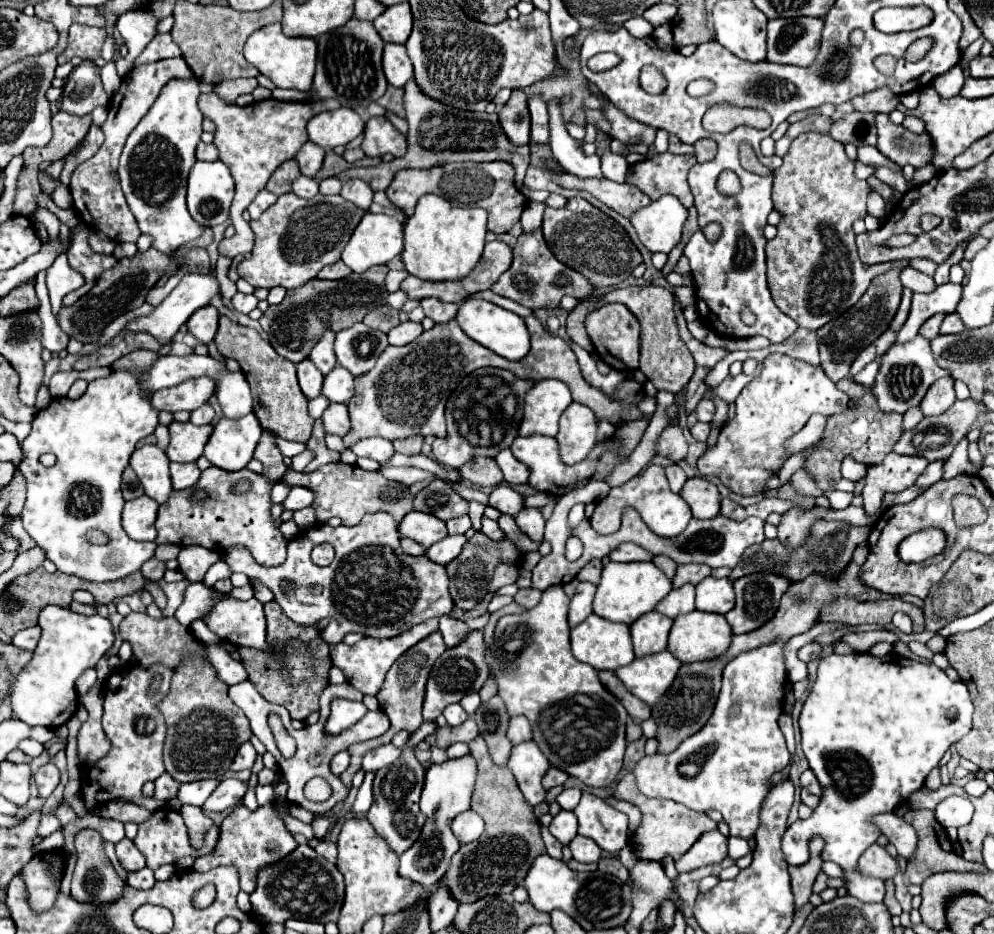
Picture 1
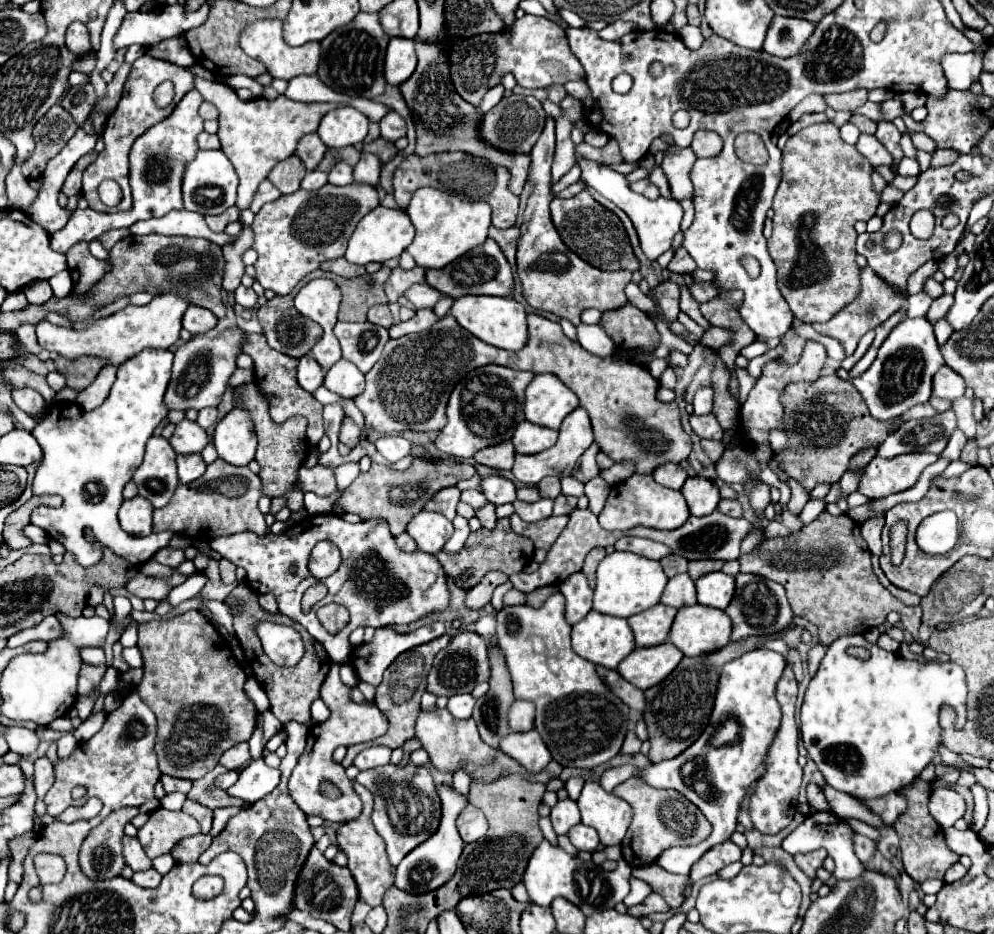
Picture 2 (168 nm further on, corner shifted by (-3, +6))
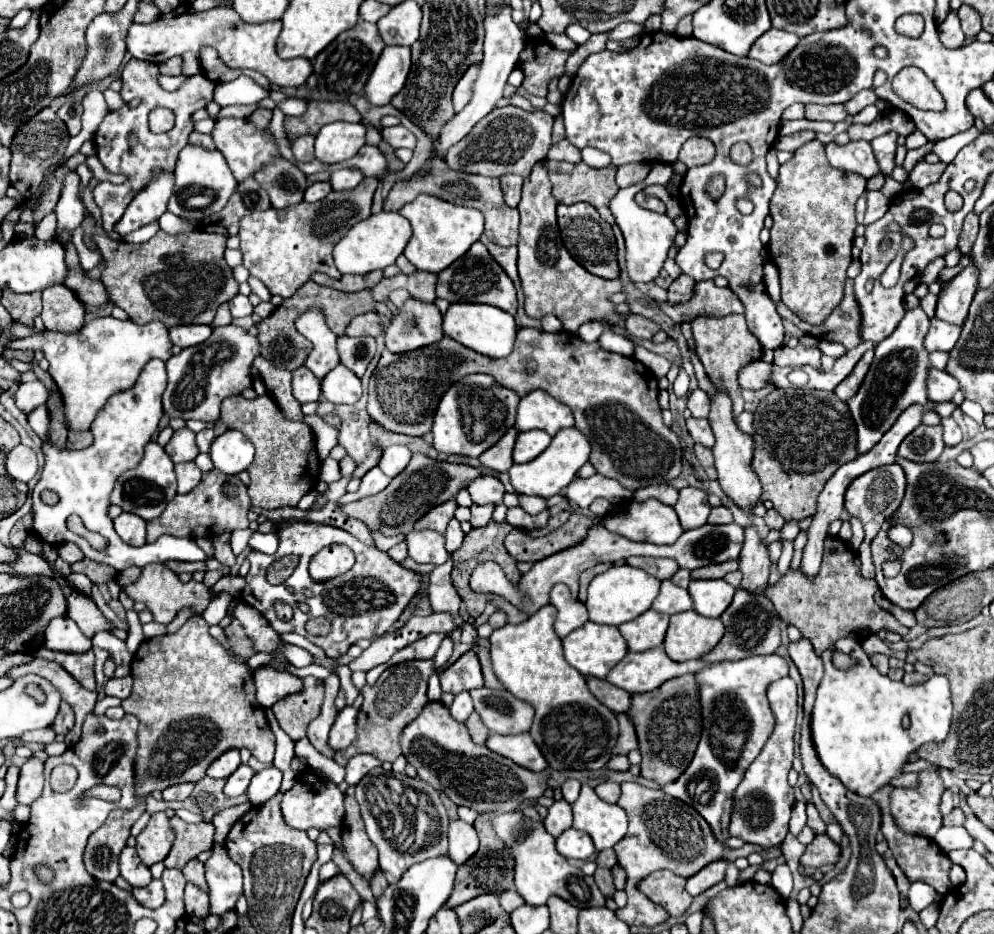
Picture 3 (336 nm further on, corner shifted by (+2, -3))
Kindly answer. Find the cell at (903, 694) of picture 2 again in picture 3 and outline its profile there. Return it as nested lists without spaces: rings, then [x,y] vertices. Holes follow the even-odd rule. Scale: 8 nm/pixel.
[[[840,638],[834,644],[838,650],[846,652],[856,666],[848,670],[838,670],[832,664],[832,652],[822,652],[824,660],[824,678],[818,686],[816,704],[812,710],[812,738],[824,768],[836,776],[848,790],[856,794],[872,796],[878,788],[886,786],[890,778],[902,774],[902,766],[908,762],[908,756],[926,742],[942,742],[948,736],[952,722],[952,700],[950,700],[950,684],[944,676],[932,676],[928,682],[918,686],[906,686],[904,682],[894,682],[888,676],[882,676],[870,662],[868,654],[862,650],[860,642],[854,638]],[[910,714],[910,728],[902,728],[902,716]]]

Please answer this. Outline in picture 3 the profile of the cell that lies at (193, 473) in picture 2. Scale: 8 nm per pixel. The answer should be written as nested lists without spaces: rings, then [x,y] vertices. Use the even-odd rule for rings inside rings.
[[[194,462],[178,464],[174,470],[178,476],[178,494],[188,494],[192,488],[198,486],[198,482],[202,478],[202,472]]]

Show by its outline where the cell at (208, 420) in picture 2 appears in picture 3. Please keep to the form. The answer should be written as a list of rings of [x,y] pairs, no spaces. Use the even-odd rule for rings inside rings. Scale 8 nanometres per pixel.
[[[202,430],[196,434],[196,444],[200,448],[200,452],[210,452],[210,444],[214,442],[214,432],[212,430]]]

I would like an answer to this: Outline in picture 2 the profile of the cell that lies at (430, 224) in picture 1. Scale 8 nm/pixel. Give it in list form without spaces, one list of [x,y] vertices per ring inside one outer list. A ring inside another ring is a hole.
[[[423,187],[413,193],[407,215],[415,227],[415,239],[405,249],[419,267],[443,269],[467,251],[483,245],[491,227],[491,207],[483,201],[465,201],[439,189]]]

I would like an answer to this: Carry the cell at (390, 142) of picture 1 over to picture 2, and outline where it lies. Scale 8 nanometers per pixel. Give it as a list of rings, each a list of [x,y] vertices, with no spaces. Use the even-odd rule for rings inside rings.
[[[389,111],[381,121],[379,121],[379,125],[381,125],[381,137],[385,139],[385,141],[397,141],[399,137],[403,137],[405,133],[407,133],[407,127],[405,127],[405,121],[403,121],[403,117],[399,115],[399,113],[395,113],[395,111]]]

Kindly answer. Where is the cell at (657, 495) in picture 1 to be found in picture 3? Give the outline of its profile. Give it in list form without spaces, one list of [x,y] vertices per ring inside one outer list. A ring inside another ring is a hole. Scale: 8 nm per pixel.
[[[658,500],[630,502],[624,512],[616,516],[604,516],[606,530],[622,534],[636,542],[674,544],[684,532],[674,508],[660,504]]]

